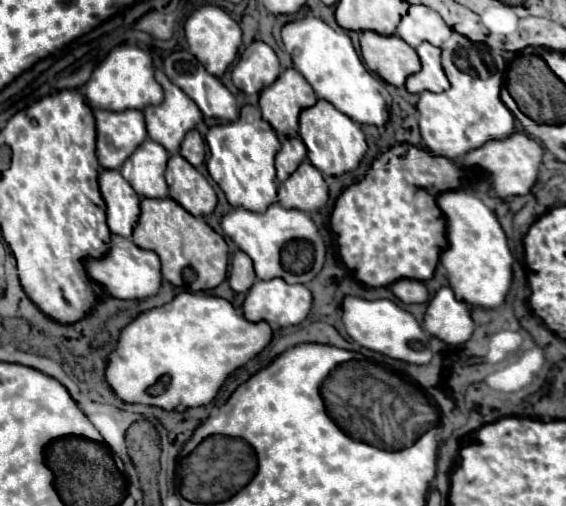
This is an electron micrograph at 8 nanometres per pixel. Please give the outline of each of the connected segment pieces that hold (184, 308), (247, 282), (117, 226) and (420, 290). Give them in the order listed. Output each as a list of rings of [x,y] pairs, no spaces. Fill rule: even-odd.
[[[180,292],[178,296],[172,298],[172,302],[138,314],[136,320],[132,320],[120,330],[118,344],[108,354],[104,378],[108,386],[114,390],[114,394],[128,404],[146,404],[146,406],[158,406],[164,410],[182,412],[186,408],[210,404],[216,398],[224,380],[236,368],[244,366],[250,358],[254,358],[270,342],[270,338],[272,338],[272,330],[266,322],[252,324],[244,320],[244,316],[238,314],[228,300],[210,294]],[[162,376],[170,378],[166,390],[160,396],[146,394],[146,388],[152,386]]]
[[[236,252],[234,258],[232,258],[230,276],[228,276],[230,288],[234,292],[242,294],[242,292],[250,290],[254,280],[256,280],[256,274],[254,274],[254,268],[252,268],[252,260],[244,252]]]
[[[100,170],[98,184],[106,202],[108,228],[118,236],[128,238],[140,216],[140,196],[118,170]]]
[[[398,280],[392,284],[392,292],[404,304],[416,304],[428,300],[428,290],[418,280]]]

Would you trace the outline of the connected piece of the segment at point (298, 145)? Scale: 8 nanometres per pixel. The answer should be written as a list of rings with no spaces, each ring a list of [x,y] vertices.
[[[286,138],[276,154],[276,180],[282,184],[306,158],[306,146],[300,138]]]

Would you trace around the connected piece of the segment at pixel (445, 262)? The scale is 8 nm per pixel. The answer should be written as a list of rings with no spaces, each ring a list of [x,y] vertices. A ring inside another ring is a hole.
[[[456,188],[436,196],[438,208],[446,216],[446,240],[448,246],[440,254],[440,262],[446,268],[450,288],[456,298],[470,306],[498,308],[504,304],[504,296],[512,282],[512,254],[506,242],[506,234],[496,220],[494,212],[484,206],[474,190]]]

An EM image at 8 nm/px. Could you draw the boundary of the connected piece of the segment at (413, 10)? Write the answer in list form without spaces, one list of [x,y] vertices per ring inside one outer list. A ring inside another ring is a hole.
[[[410,6],[410,10],[396,28],[396,36],[412,48],[420,46],[422,42],[442,46],[450,38],[450,34],[452,30],[444,24],[440,14],[430,10],[428,6]]]

